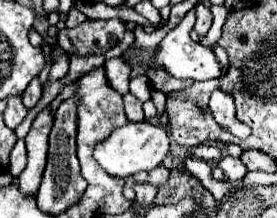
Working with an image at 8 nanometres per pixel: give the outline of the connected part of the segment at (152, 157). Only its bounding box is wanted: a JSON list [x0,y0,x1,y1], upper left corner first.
[95,120,171,178]

